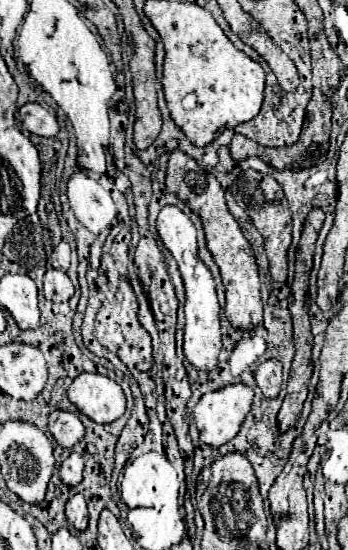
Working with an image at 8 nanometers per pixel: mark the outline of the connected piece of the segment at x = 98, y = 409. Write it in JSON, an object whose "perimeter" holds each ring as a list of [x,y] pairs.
{"perimeter":[[[78,374],[68,386],[68,400],[98,424],[114,422],[126,410],[122,388],[102,374]]]}

